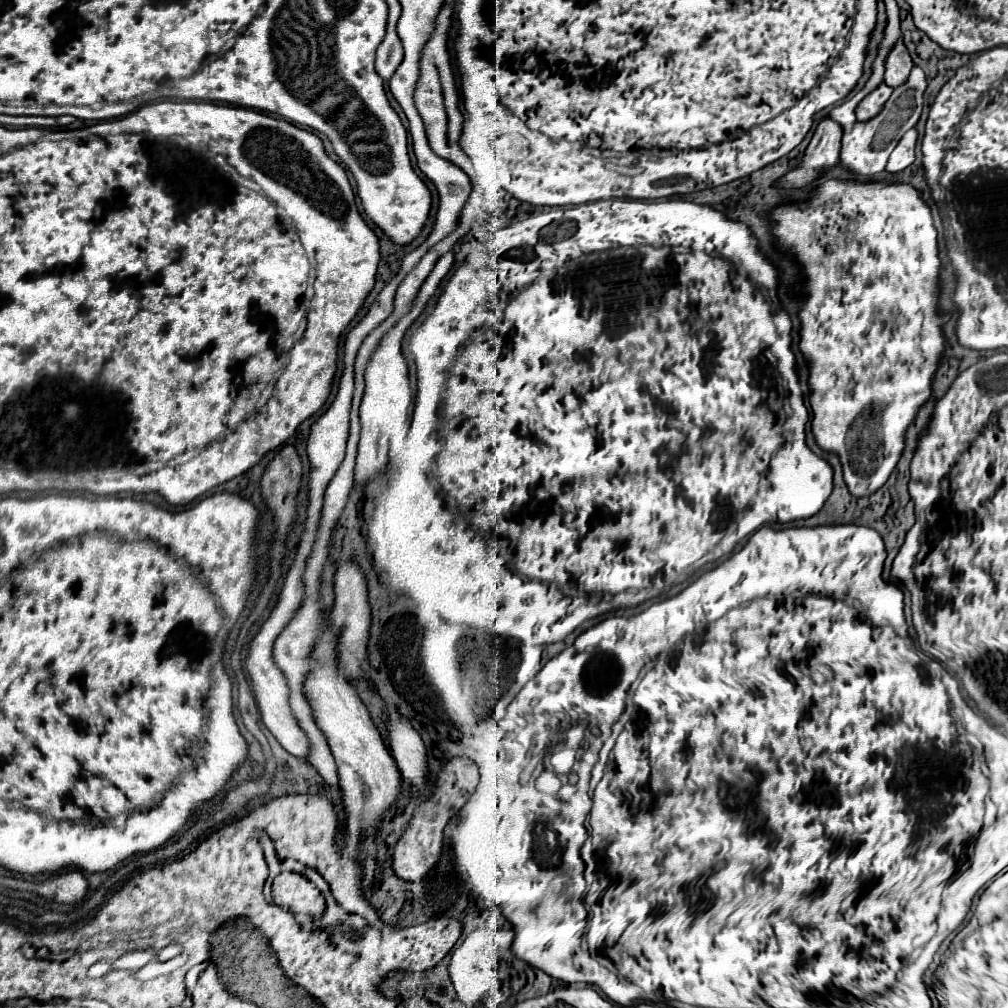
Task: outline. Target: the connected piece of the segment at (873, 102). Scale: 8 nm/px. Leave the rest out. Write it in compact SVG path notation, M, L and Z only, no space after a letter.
M884 84L878 86L878 90L874 90L872 94L868 94L868 96L860 102L860 106L858 106L858 110L856 110L856 118L858 118L860 122L866 122L866 120L878 116L878 112L882 112L884 104L888 102L890 94L892 94L892 90L890 90L888 86L884 86Z

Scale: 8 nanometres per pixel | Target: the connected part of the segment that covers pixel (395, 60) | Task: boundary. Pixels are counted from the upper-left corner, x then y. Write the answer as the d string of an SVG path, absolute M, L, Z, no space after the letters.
M386 34L382 44L376 50L376 72L382 80L388 80L394 70L400 66L402 58L402 44L398 34Z

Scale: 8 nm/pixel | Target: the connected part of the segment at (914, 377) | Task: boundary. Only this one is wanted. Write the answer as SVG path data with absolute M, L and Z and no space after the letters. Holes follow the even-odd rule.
M828 180L820 188L815 189L815 195L811 202L806 204L794 204L794 206L778 206L770 212L772 220L776 220L776 226L772 226L772 232L776 236L776 244L784 250L794 252L796 260L804 266L806 276L806 294L808 300L804 308L800 310L802 330L800 330L800 350L806 356L810 364L810 406L814 412L812 420L812 432L816 436L816 442L822 450L836 452L840 456L842 468L844 468L844 480L852 496L862 498L874 494L892 474L902 450L904 450L904 432L908 424L914 420L914 414L918 408L928 400L930 396L930 382L932 374L936 370L936 362L940 358L940 352L944 350L944 338L942 338L942 324L948 320L948 316L940 316L936 312L936 292L938 292L938 244L936 244L936 228L932 224L932 214L928 204L920 198L920 192L916 192L908 184L858 184L858 182L842 182L842 180ZM924 312L930 314L930 322L924 322Z

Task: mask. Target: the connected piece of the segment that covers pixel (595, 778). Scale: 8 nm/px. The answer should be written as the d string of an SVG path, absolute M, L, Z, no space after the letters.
M604 758L601 761L598 761L591 773L591 779L590 779L590 789L589 789L589 794L590 796L593 796L593 791L596 788L597 784L600 782L604 775L604 771L606 769L606 766L604 766Z

